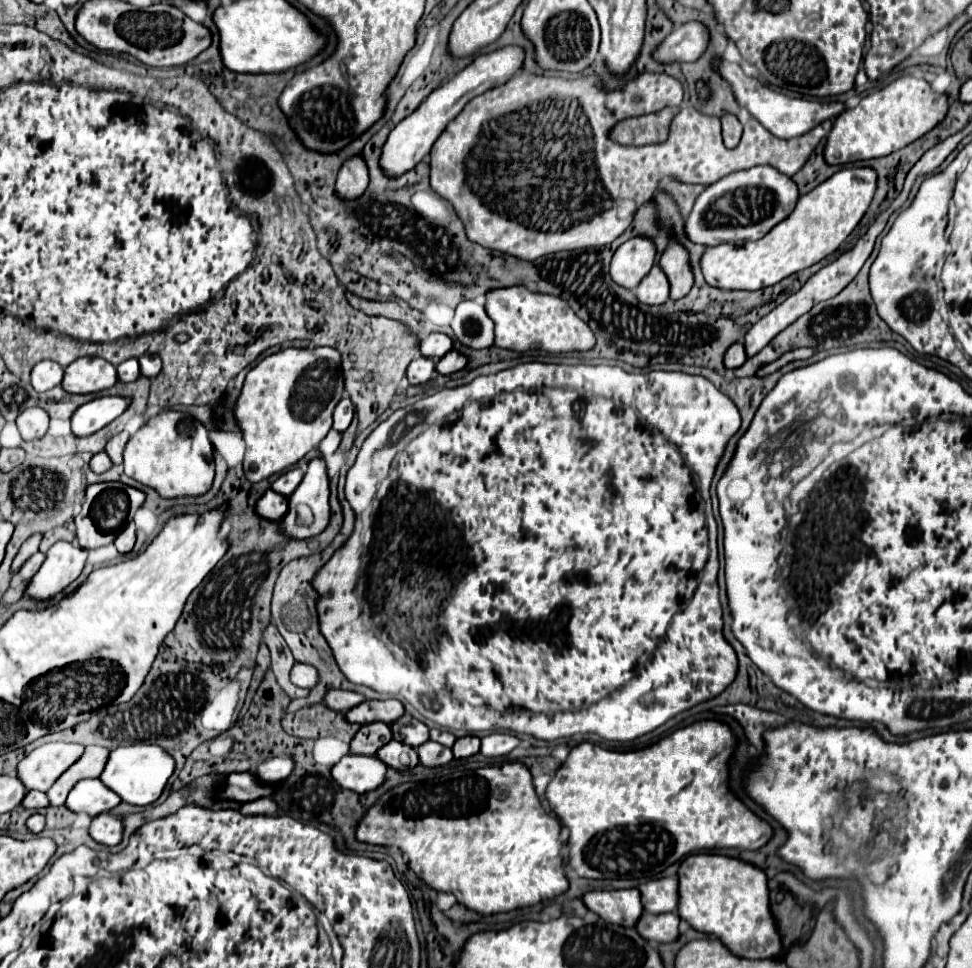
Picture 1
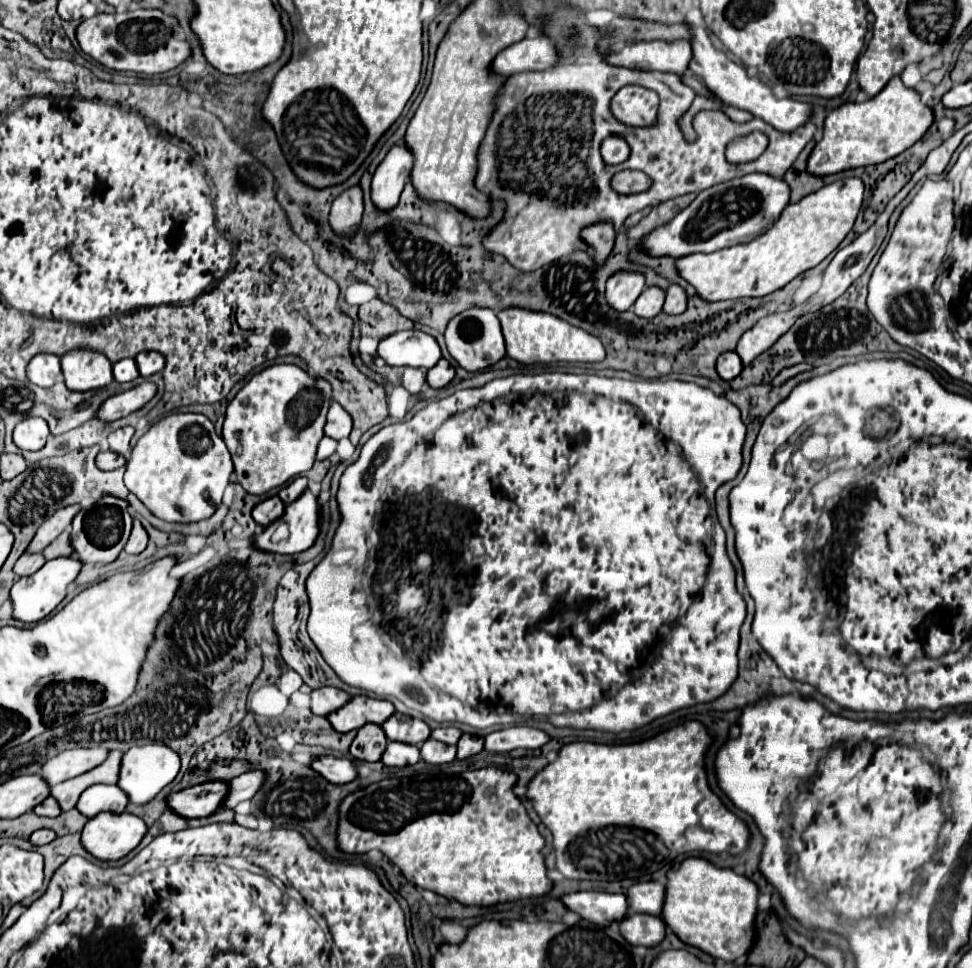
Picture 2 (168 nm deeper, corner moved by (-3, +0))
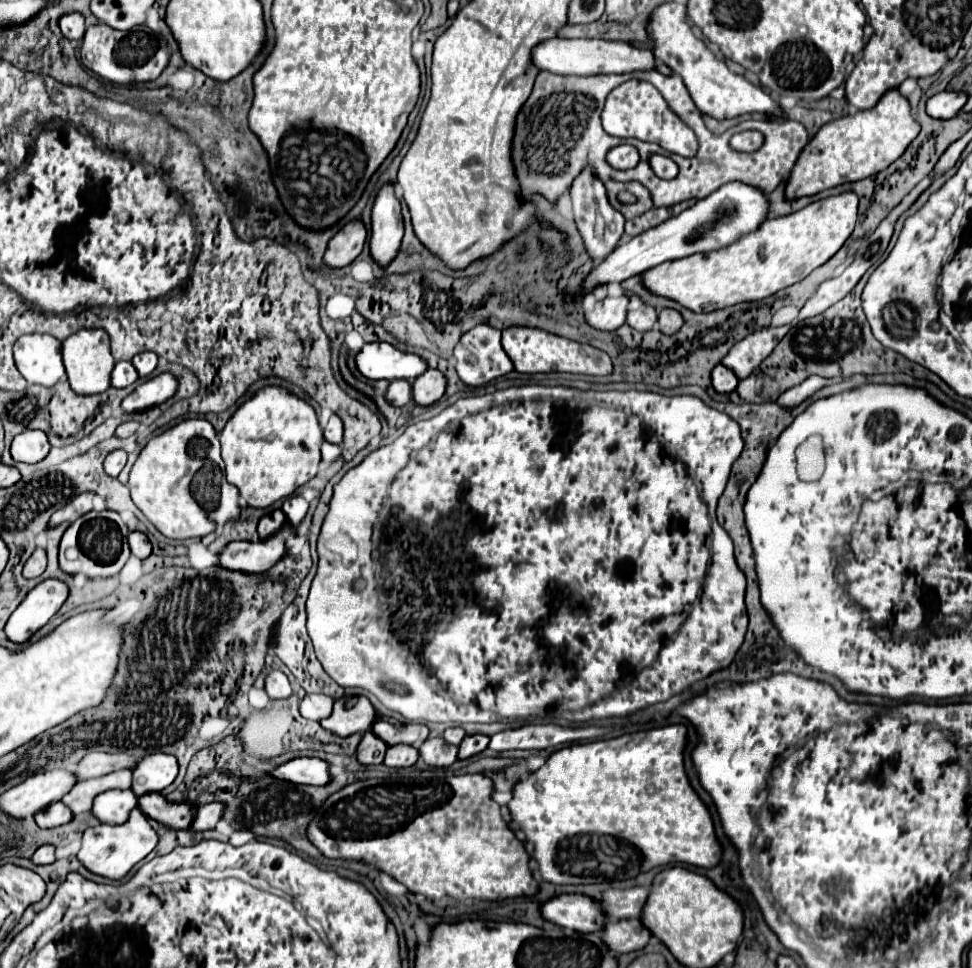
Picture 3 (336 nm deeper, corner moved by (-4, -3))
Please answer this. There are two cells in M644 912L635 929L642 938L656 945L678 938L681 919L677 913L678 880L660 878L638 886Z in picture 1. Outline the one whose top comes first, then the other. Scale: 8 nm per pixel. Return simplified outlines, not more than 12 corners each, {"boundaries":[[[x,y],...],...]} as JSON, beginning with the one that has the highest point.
{"boundaries":[[[678,880],[638,886],[646,913],[677,913]],[[644,911],[635,929],[656,945],[678,938],[678,913]]]}

